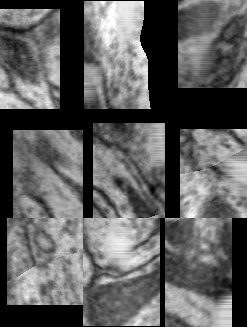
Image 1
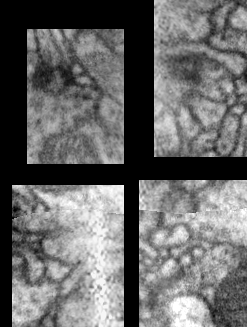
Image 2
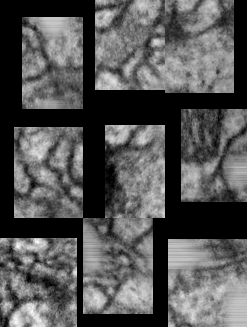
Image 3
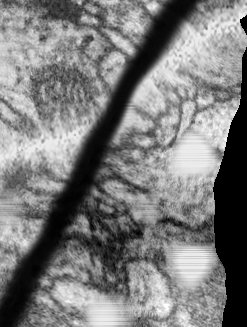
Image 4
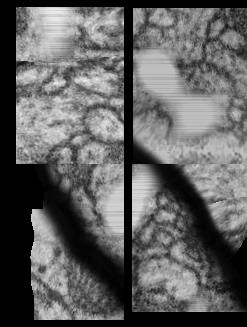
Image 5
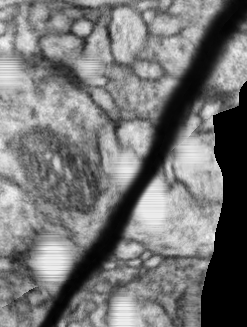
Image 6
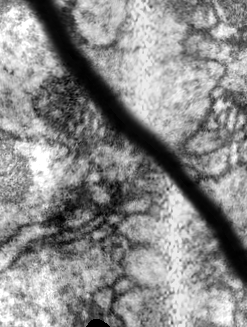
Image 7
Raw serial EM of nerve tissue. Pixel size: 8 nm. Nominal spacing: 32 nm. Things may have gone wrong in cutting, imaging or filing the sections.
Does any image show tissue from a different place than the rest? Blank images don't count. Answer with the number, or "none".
1

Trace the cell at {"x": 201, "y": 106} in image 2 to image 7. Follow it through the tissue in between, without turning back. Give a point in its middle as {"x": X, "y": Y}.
{"x": 199, "y": 144}

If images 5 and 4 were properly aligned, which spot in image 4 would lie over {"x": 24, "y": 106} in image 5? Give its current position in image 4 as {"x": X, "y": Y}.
{"x": 28, "y": 233}

